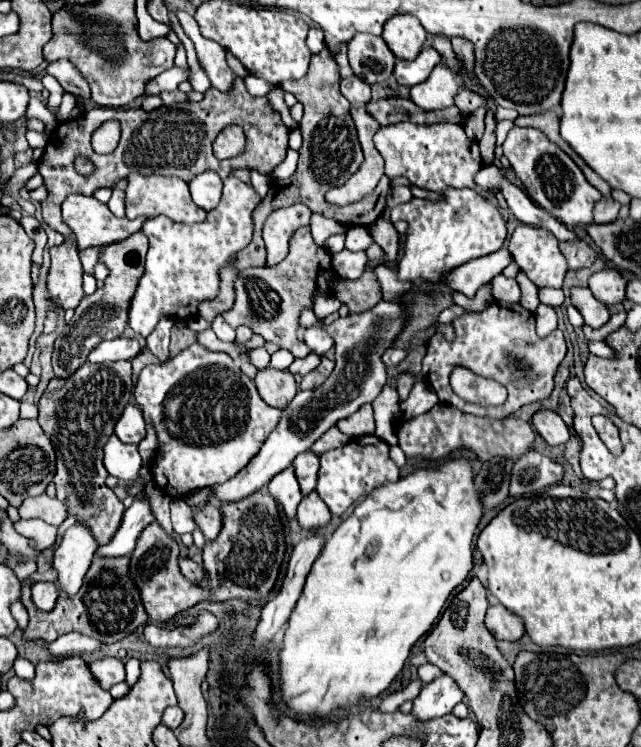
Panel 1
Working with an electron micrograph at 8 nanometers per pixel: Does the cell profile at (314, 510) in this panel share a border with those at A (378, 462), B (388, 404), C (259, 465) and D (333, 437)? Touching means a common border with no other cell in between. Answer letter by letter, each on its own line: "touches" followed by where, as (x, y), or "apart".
A: touches (324, 502)
B: apart
C: apart
D: apart

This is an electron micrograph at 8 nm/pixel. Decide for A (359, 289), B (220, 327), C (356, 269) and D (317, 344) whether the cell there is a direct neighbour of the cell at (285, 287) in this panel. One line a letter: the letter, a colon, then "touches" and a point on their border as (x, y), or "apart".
A: touches (331, 284)
B: touches (226, 322)
C: touches (332, 267)
D: touches (307, 346)

